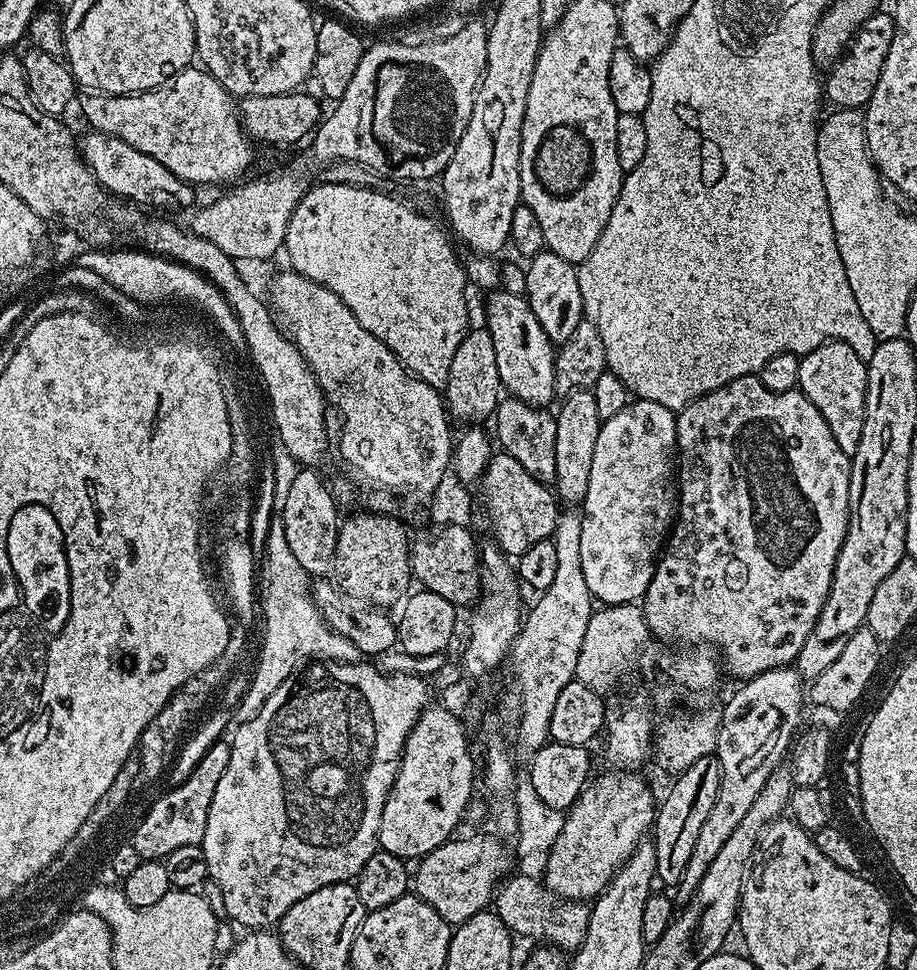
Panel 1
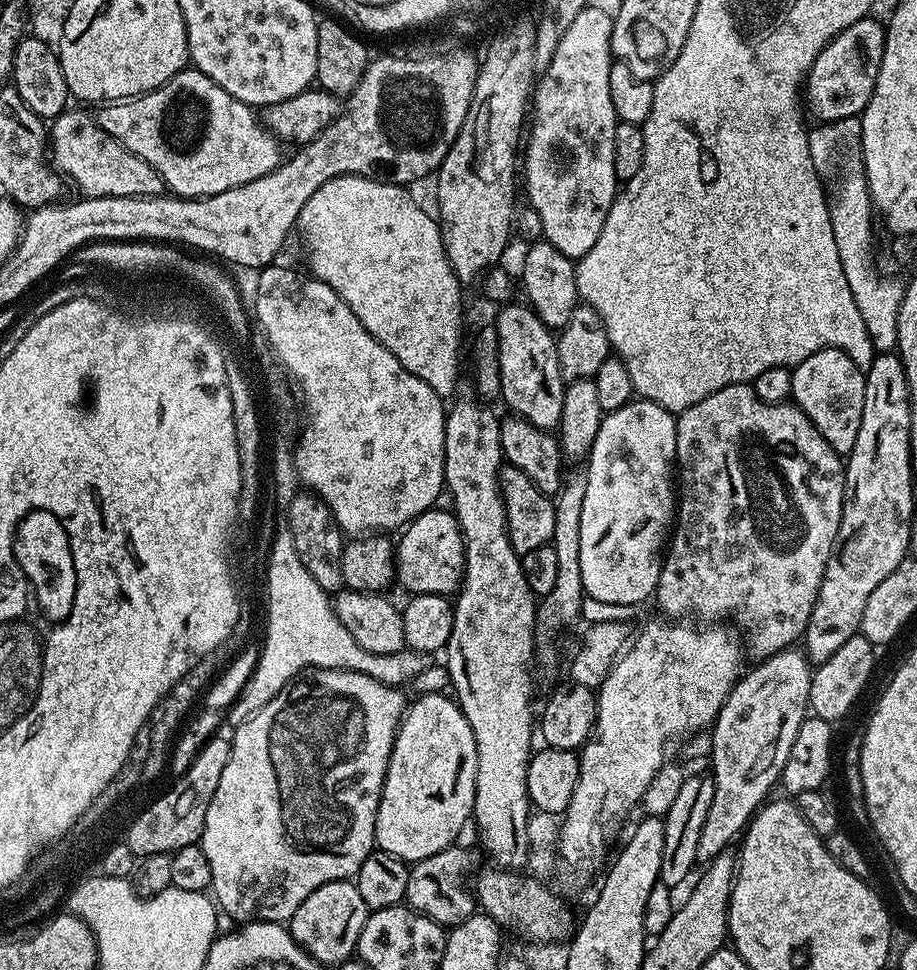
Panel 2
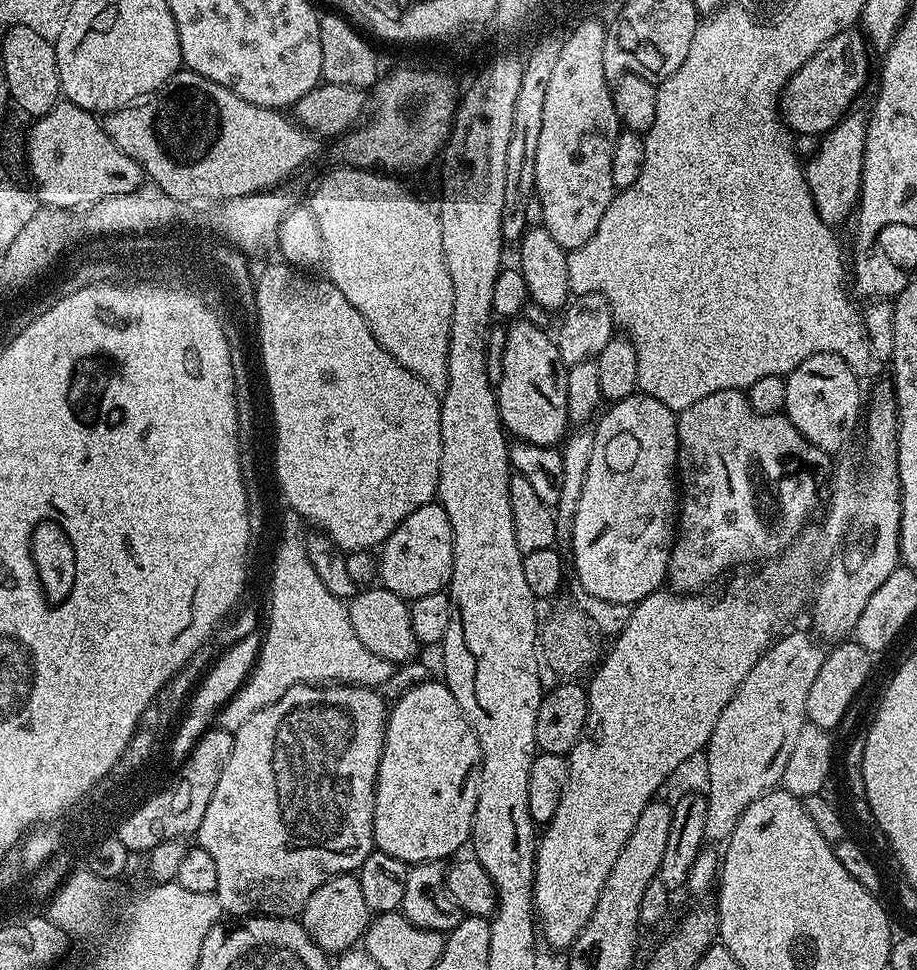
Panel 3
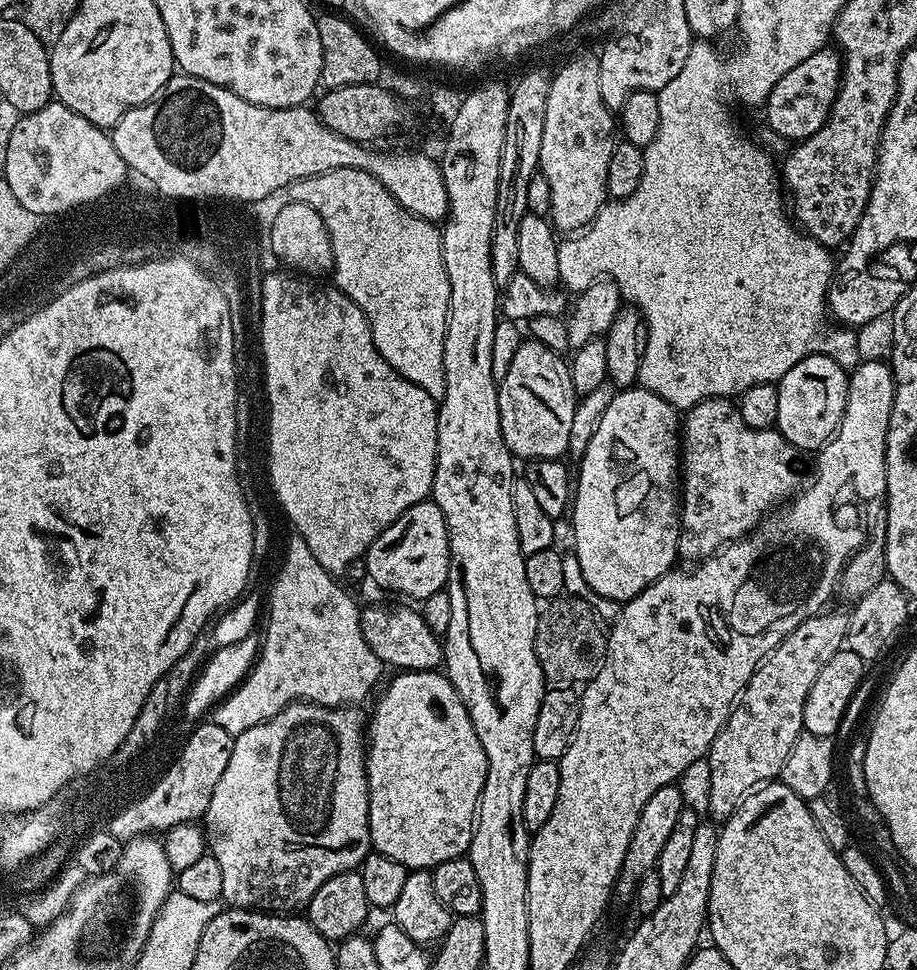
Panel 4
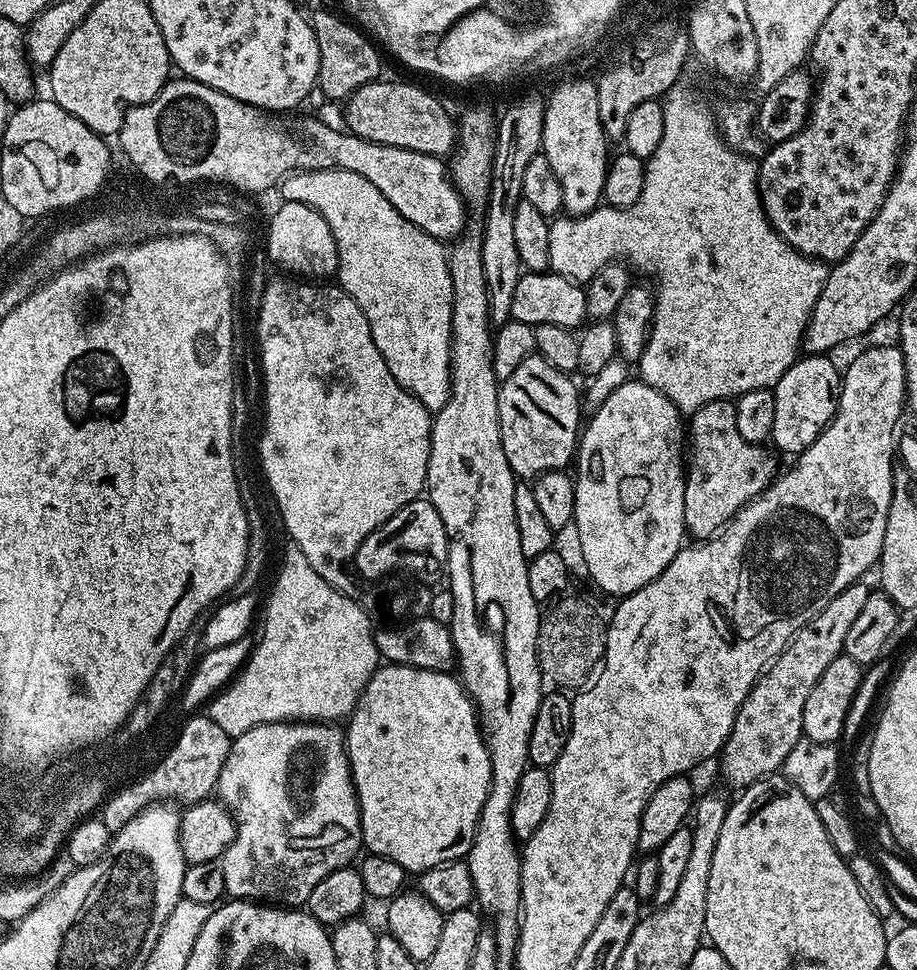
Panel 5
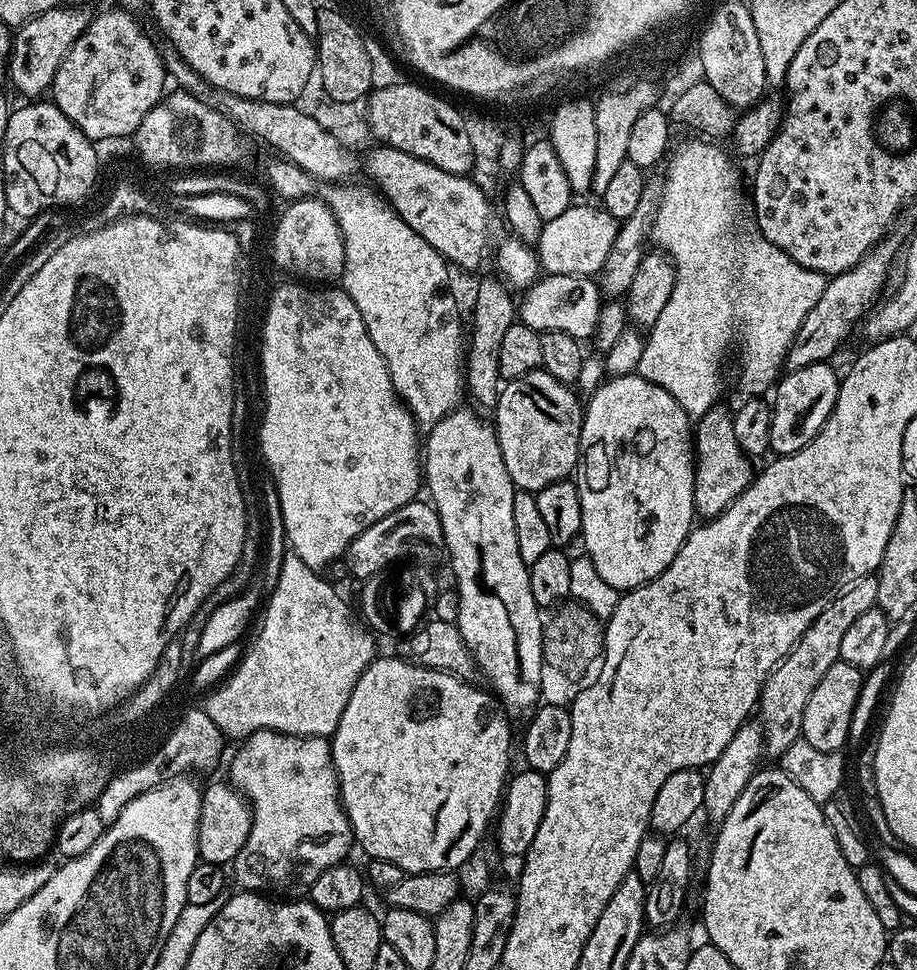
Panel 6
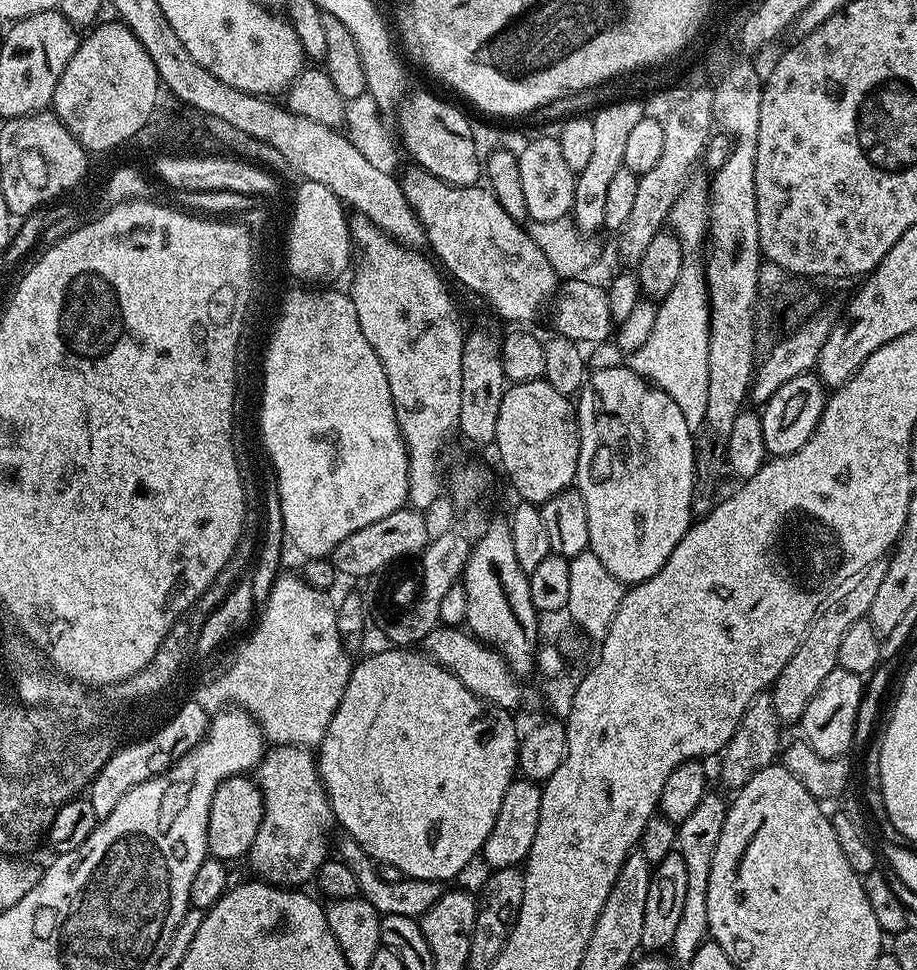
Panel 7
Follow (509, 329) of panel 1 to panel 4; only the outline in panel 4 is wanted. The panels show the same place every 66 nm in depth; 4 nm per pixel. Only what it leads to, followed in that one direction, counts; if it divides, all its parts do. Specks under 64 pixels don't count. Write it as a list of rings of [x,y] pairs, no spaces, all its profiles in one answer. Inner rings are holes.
[[[521,339],[506,378],[498,382],[498,410],[502,422],[502,438],[513,457],[529,460],[558,460],[570,446],[570,425],[578,399],[574,382],[570,382],[569,361],[542,342]]]

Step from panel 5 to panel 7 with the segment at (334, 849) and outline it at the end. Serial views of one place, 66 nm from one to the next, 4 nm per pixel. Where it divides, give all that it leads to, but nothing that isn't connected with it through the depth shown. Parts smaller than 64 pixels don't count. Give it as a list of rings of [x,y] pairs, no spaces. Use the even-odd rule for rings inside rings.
[[[278,744],[269,747],[254,769],[254,779],[260,785],[264,799],[264,817],[258,834],[254,834],[252,849],[248,851],[246,863],[257,872],[265,884],[290,888],[293,890],[304,886],[304,883],[315,877],[316,871],[329,859],[328,831],[334,828],[332,804],[320,779],[318,760],[309,749],[296,748],[292,744]]]

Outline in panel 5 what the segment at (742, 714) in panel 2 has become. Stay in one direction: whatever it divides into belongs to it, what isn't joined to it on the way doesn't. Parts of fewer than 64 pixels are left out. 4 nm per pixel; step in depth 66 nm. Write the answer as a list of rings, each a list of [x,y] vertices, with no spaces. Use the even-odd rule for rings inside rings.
[[[857,582],[839,592],[824,611],[796,632],[792,643],[768,665],[746,702],[742,702],[728,740],[719,753],[719,775],[723,782],[735,790],[743,790],[755,780],[763,780],[783,769],[790,750],[804,736],[802,710],[806,710],[806,698],[810,698],[814,682],[822,678],[822,670],[843,653],[846,634],[854,626],[862,606],[866,606],[869,591],[869,585]]]

